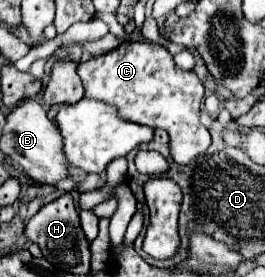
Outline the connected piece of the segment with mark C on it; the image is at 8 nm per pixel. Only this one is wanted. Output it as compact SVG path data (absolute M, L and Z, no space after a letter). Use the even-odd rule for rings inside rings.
M122 43L102 57L92 57L80 63L78 75L84 83L86 97L118 107L122 119L166 129L172 147L170 155L176 163L186 165L210 147L210 133L198 119L204 87L196 73L178 69L172 55L158 43Z

